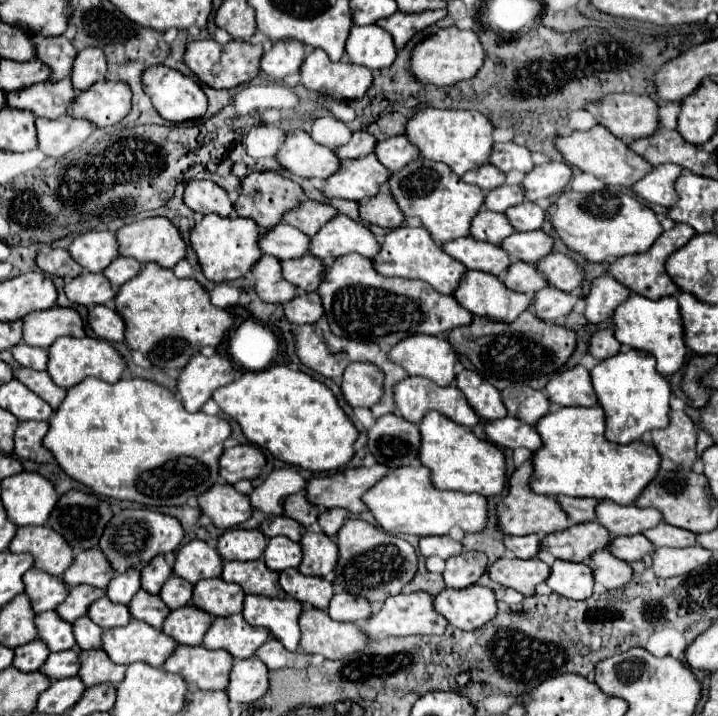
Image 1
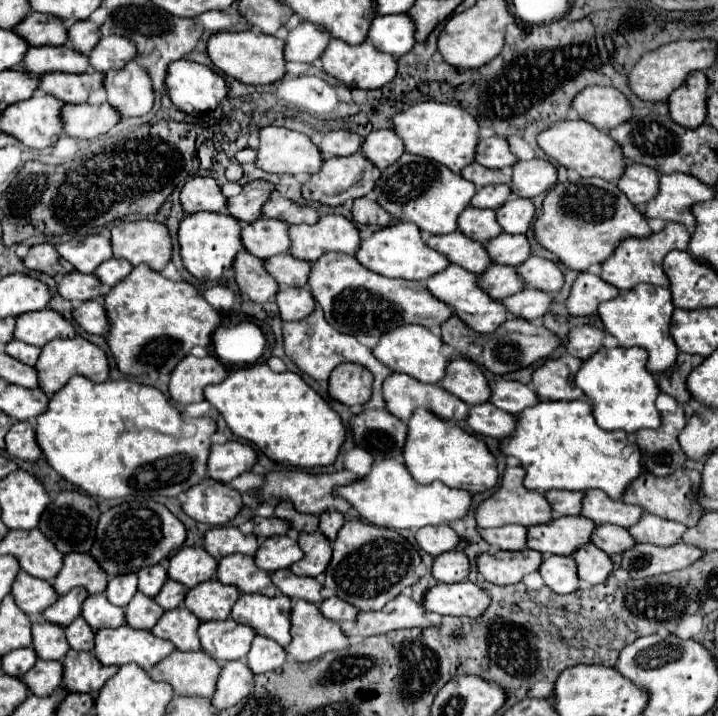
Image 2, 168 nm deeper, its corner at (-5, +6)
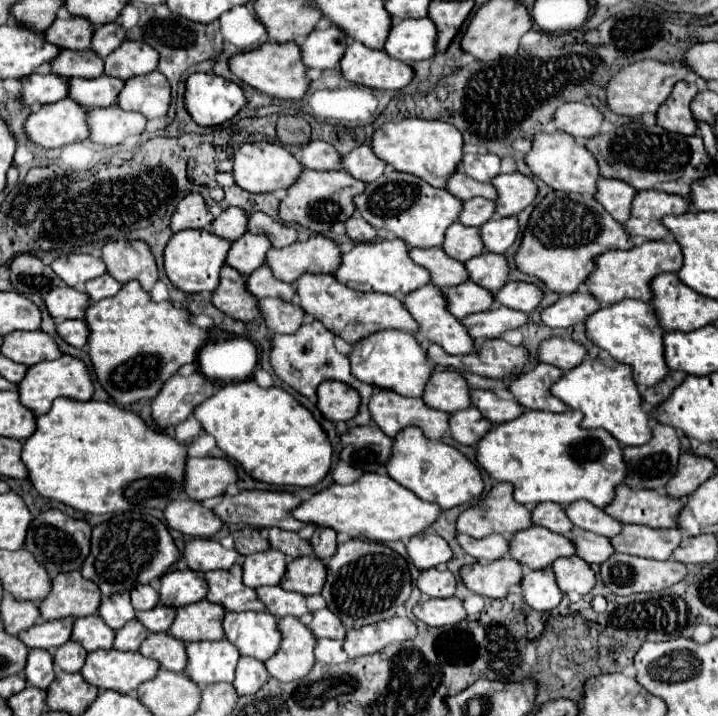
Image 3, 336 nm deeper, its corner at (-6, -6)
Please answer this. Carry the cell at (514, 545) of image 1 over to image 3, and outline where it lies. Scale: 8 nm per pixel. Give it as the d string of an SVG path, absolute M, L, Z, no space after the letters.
M457 534L459 544L463 546L463 550L467 554L471 554L473 558L485 558L485 560L499 560L503 556L509 554L509 540L505 536L493 534L493 536L485 536L481 540L475 540L471 536L463 536Z

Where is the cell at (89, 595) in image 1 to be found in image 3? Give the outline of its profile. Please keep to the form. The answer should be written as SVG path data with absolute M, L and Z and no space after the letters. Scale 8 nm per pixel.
M65 616L63 620L47 620L33 624L25 632L19 634L19 638L29 646L29 648L45 648L45 650L57 650L61 644L65 644L71 638L71 628L73 628L75 618Z

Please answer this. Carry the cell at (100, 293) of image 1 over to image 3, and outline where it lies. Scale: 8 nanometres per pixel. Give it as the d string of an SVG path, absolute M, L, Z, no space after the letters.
M59 286L45 296L45 304L55 320L67 320L67 318L83 318L91 302L85 296L85 292L71 286Z

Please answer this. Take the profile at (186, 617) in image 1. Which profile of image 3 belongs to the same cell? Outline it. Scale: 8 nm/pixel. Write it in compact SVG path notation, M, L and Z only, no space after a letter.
M155 632L145 638L139 652L143 656L155 658L163 668L173 672L185 672L187 652L183 640L169 636L169 632Z

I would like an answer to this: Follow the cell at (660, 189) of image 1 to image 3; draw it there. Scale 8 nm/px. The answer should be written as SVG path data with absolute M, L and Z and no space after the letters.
M603 178L597 182L595 198L621 224L627 222L627 216L631 216L631 198L633 196L637 196L637 192L627 182L621 182L621 180L603 180Z

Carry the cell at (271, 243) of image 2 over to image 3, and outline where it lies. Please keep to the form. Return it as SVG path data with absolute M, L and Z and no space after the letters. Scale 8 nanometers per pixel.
M247 232L231 244L231 250L227 254L227 264L231 264L243 276L249 276L251 272L255 272L265 264L269 250L271 250L271 240L267 240L267 236Z

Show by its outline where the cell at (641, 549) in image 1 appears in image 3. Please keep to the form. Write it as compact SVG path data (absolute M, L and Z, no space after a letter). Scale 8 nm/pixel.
M581 532L573 542L577 548L577 556L581 556L589 564L603 564L607 558L615 554L615 550L611 548L611 540L599 534Z

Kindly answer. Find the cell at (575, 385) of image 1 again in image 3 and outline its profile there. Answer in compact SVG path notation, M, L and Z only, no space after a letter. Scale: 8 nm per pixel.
M537 364L533 370L519 374L509 390L529 410L549 410L549 412L563 412L567 410L567 404L561 400L555 400L551 396L551 384L563 376L561 368L555 368L553 364Z

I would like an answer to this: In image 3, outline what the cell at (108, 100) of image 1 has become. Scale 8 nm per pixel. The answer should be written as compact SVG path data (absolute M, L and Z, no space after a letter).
M155 70L127 80L117 96L117 106L129 112L139 112L147 120L153 120L167 114L169 98L171 98L169 82L163 74Z

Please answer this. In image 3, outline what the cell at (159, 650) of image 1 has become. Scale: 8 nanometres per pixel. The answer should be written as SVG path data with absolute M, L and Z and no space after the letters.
M115 648L89 652L85 666L81 668L83 678L89 684L125 694L135 692L141 682L155 678L157 672L159 664L155 664L155 660L139 656L139 652L119 652Z

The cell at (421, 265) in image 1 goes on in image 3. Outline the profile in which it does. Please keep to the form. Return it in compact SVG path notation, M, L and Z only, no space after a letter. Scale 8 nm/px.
M397 238L355 244L351 252L343 254L341 266L333 276L353 290L383 292L397 298L403 298L407 296L407 292L413 292L431 282L431 276L427 276L427 268L419 268L419 264L411 260L407 244L403 244L403 240Z

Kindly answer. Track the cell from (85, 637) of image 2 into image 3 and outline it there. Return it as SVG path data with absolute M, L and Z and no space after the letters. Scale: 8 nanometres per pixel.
M69 640L67 644L63 644L63 648L57 648L53 652L55 664L67 672L79 672L85 664L85 656L87 652L83 652L83 648L79 648L79 644L75 644L73 640Z

